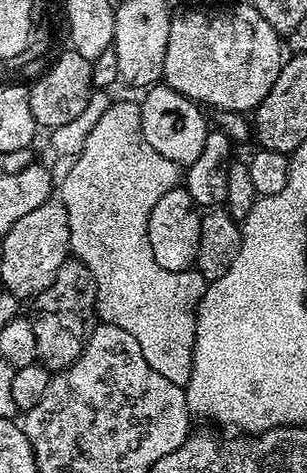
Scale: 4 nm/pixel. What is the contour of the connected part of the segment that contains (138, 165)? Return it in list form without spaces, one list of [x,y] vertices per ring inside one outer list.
[[[115,100],[88,135],[71,170],[61,178],[60,199],[68,211],[71,254],[86,264],[98,288],[97,316],[105,324],[128,331],[128,335],[140,343],[140,351],[144,351],[148,365],[164,379],[184,387],[191,378],[194,362],[198,304],[206,293],[208,282],[197,268],[168,270],[160,266],[149,245],[149,216],[153,207],[166,192],[179,185],[180,166],[160,155],[144,137],[139,102]]]

